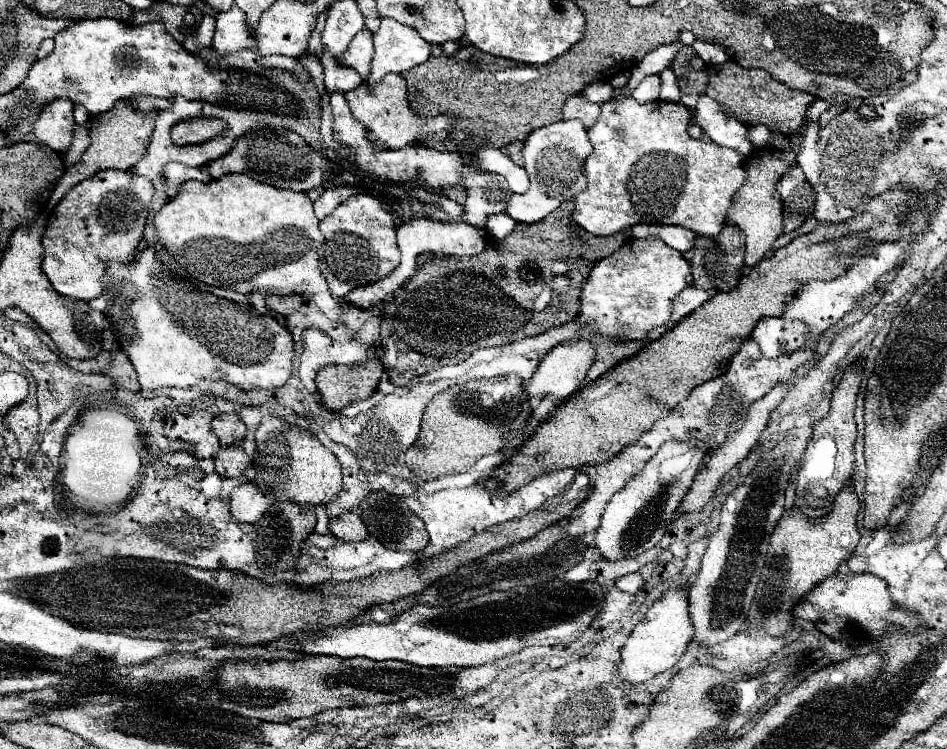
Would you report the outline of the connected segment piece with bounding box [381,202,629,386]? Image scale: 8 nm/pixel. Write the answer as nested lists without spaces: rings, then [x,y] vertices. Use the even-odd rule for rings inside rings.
[[[563,202],[547,218],[537,224],[517,224],[515,232],[505,238],[505,248],[489,244],[477,256],[465,258],[441,258],[435,256],[425,260],[415,276],[407,280],[393,296],[391,302],[383,304],[381,316],[381,338],[383,338],[383,366],[389,380],[395,386],[407,386],[413,378],[423,376],[435,368],[447,364],[459,364],[467,360],[479,348],[503,346],[521,338],[537,336],[553,326],[561,326],[575,318],[579,312],[581,288],[589,278],[591,268],[601,258],[607,258],[629,240],[629,230],[611,236],[587,234],[581,226],[571,220],[573,202]],[[529,266],[527,282],[521,280],[519,270]]]

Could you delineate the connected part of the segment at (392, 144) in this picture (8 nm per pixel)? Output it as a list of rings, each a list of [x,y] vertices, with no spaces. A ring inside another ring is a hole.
[[[389,74],[375,88],[369,88],[363,82],[355,90],[345,92],[345,98],[353,110],[353,116],[361,124],[365,124],[385,148],[403,148],[407,144],[425,142],[425,140],[437,140],[437,142],[445,144],[445,138],[449,138],[449,134],[451,134],[455,116],[437,114],[437,116],[421,118],[419,114],[415,114],[409,106],[409,100],[407,100],[407,86],[399,84],[399,78],[403,78],[403,76]]]

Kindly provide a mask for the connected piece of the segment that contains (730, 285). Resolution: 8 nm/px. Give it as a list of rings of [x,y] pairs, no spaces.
[[[725,226],[719,236],[705,238],[697,236],[695,246],[683,254],[683,258],[693,268],[693,286],[701,290],[721,290],[729,292],[739,284],[741,270],[743,270],[743,234],[735,226]]]

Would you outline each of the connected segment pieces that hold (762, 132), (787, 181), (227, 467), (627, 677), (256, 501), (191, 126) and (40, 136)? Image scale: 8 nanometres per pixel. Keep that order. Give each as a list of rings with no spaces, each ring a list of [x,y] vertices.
[[[755,126],[755,128],[749,128],[749,140],[755,144],[755,146],[767,146],[767,140],[769,140],[771,132],[763,126]]]
[[[799,164],[781,176],[775,190],[783,202],[783,232],[793,232],[813,214],[817,194],[805,180]]]
[[[241,446],[221,448],[215,458],[215,472],[223,478],[239,478],[251,464],[251,458],[245,454]]]
[[[681,586],[677,590],[665,592],[649,610],[647,610],[647,642],[637,642],[637,646],[629,652],[629,662],[623,662],[621,650],[621,664],[619,664],[619,678],[631,686],[647,684],[655,674],[673,668],[679,658],[683,656],[687,644],[693,638],[693,626],[689,620],[689,602],[687,602],[687,588]]]
[[[253,482],[239,484],[231,492],[231,518],[241,524],[257,524],[267,512],[267,500]]]
[[[205,116],[191,118],[191,120],[183,120],[183,122],[175,124],[175,128],[171,128],[171,138],[179,146],[199,144],[199,142],[205,142],[209,138],[215,138],[225,128],[227,128],[227,124],[219,118],[205,118]]]
[[[53,100],[47,104],[47,108],[41,110],[37,122],[35,122],[35,138],[49,146],[51,150],[65,154],[73,142],[73,104],[71,100]]]

